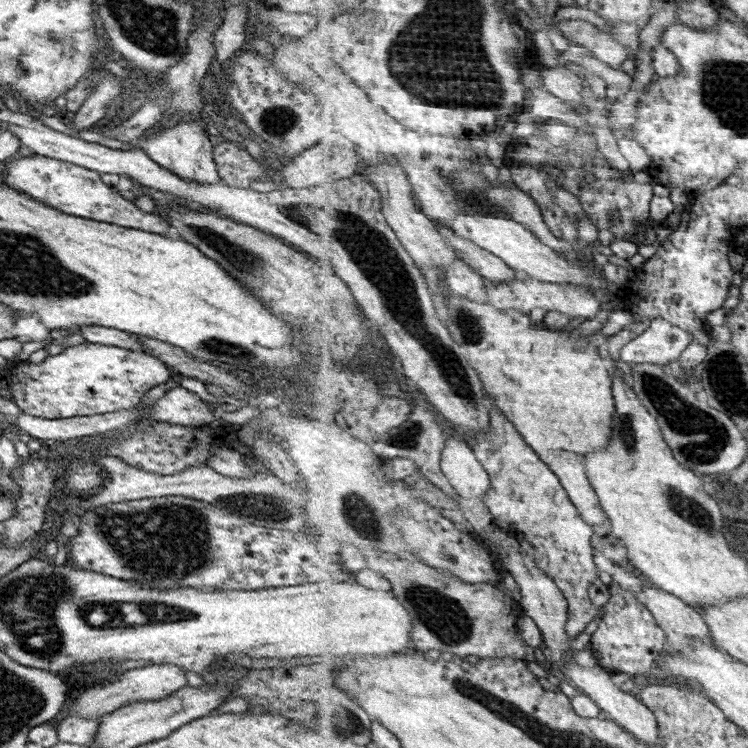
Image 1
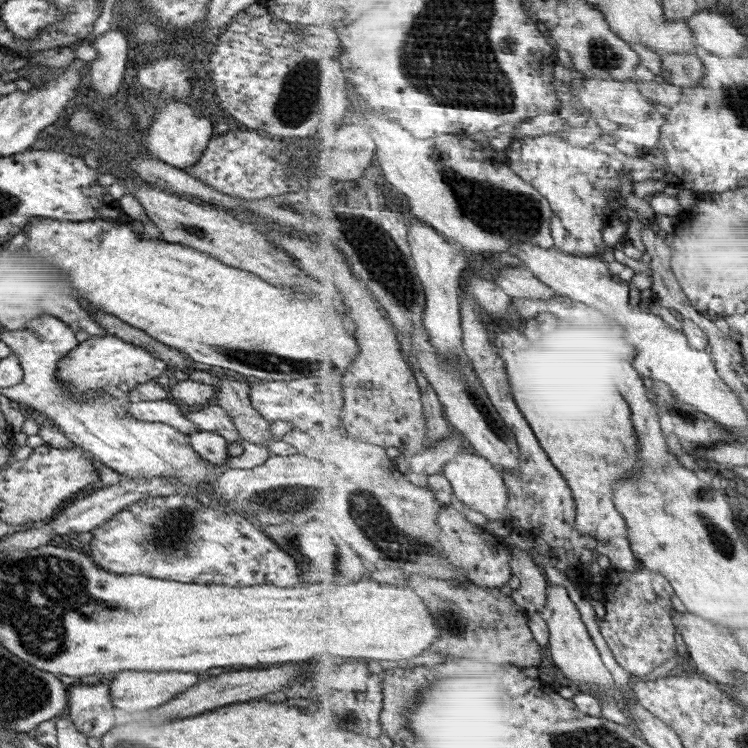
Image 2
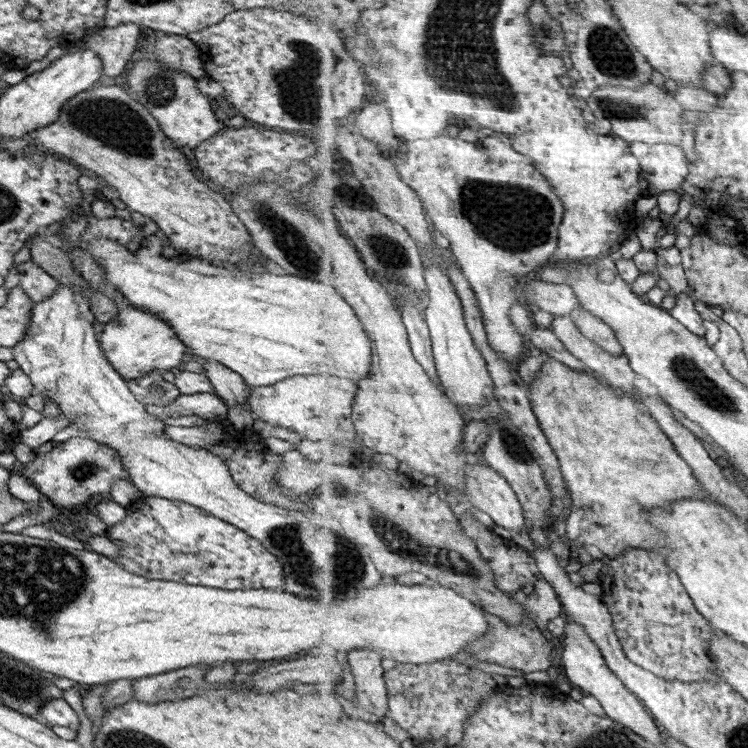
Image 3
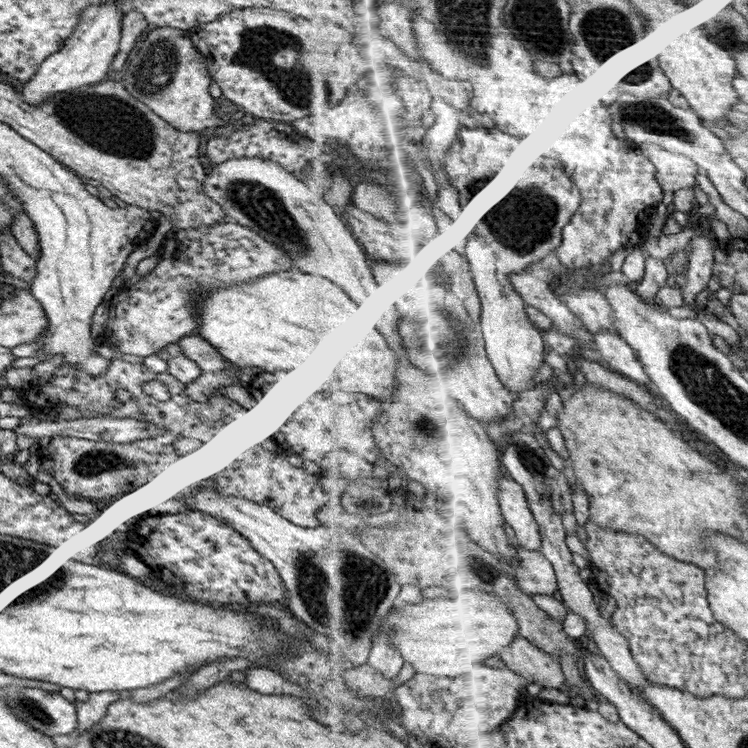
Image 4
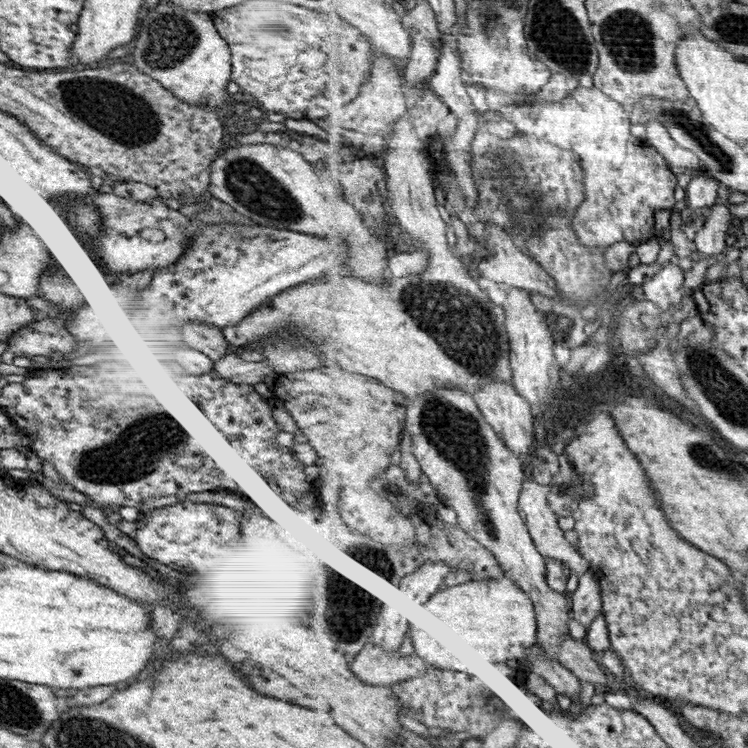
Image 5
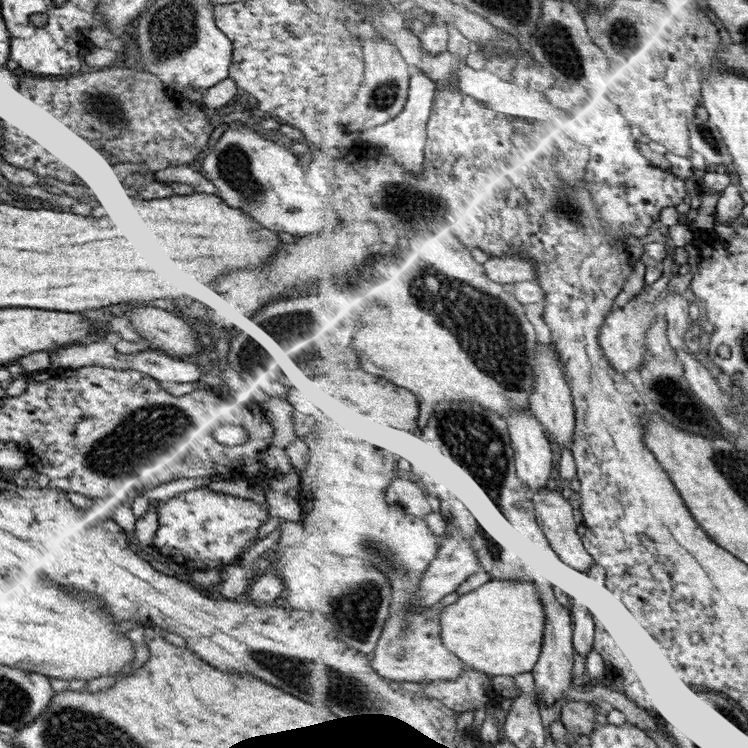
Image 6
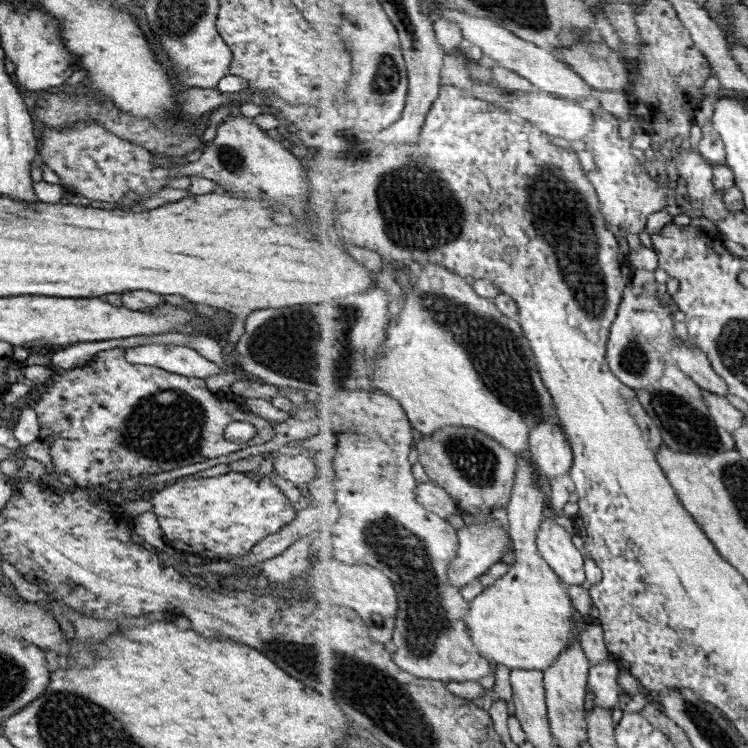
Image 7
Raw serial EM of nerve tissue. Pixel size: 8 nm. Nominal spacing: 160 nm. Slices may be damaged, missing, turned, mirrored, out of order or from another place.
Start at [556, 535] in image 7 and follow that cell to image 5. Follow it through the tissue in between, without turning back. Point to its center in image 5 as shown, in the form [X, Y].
[535, 501]

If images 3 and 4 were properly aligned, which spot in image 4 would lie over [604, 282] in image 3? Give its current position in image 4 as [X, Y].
[606, 280]

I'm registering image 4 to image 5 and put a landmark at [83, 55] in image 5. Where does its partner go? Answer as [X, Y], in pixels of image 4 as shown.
[72, 68]

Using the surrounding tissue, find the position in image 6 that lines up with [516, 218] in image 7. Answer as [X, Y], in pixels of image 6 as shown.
[528, 205]

